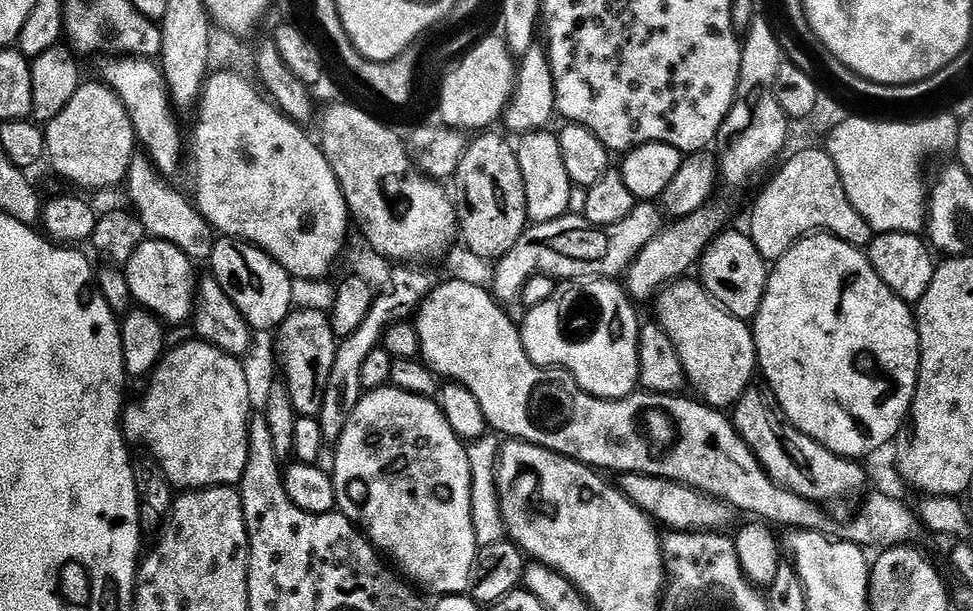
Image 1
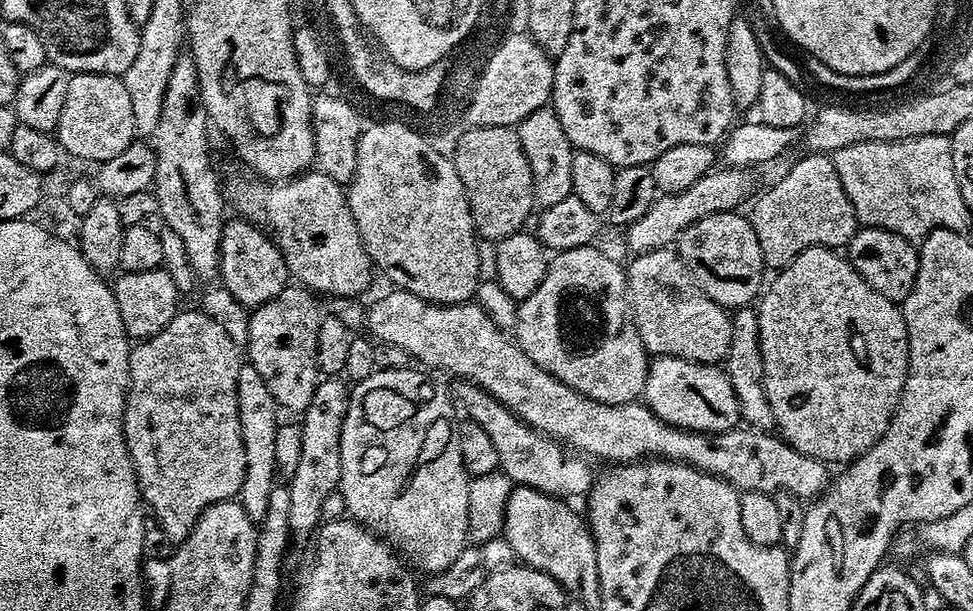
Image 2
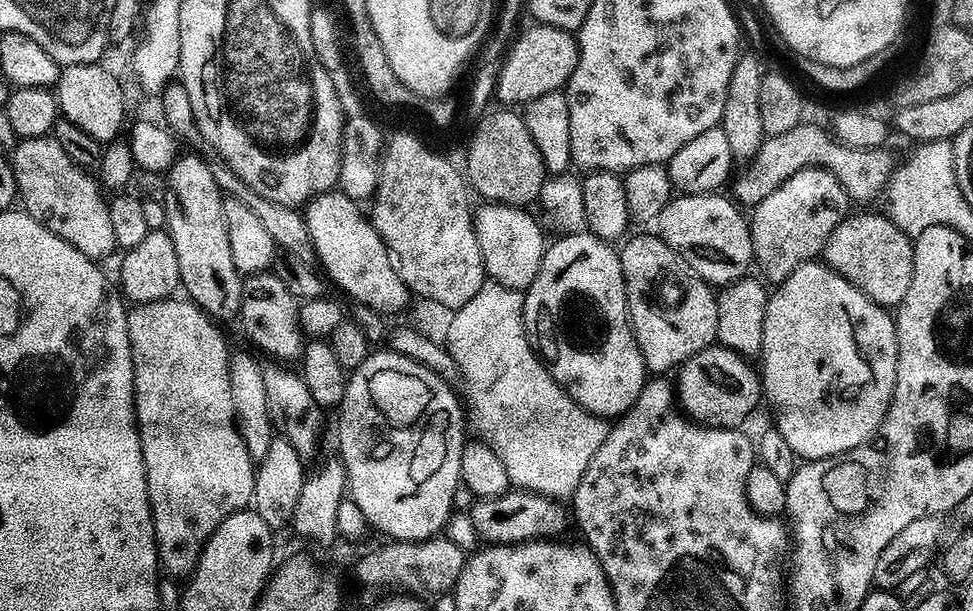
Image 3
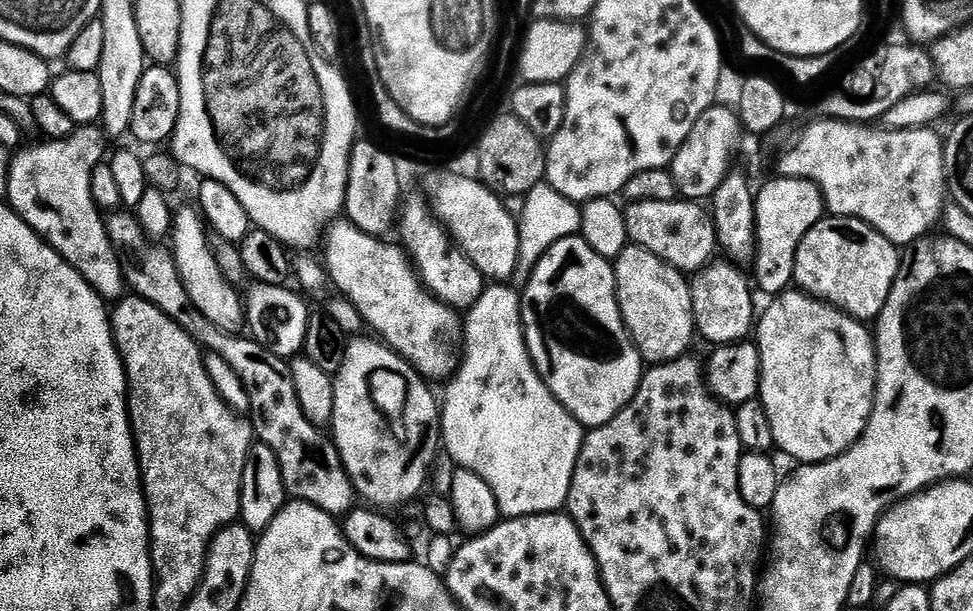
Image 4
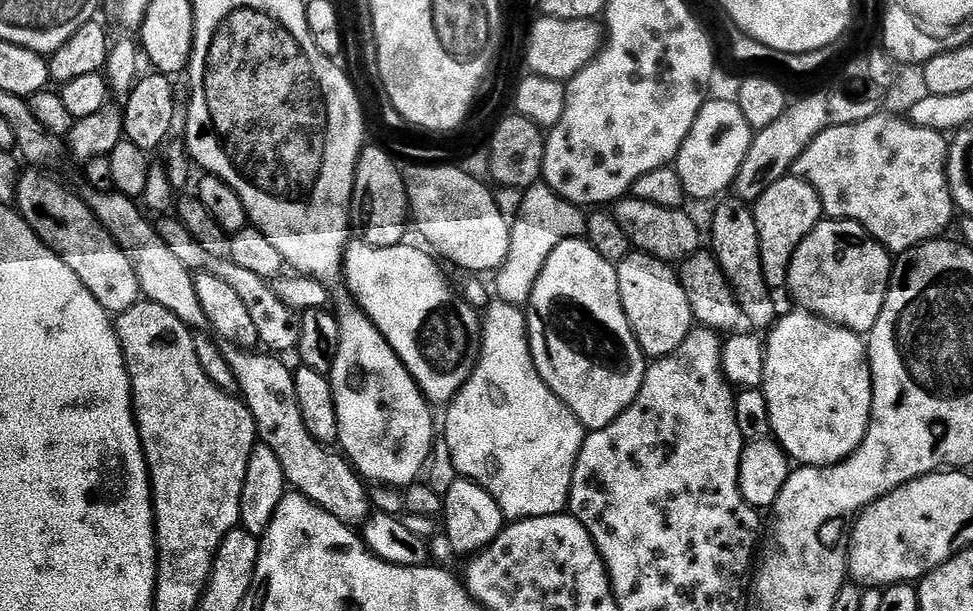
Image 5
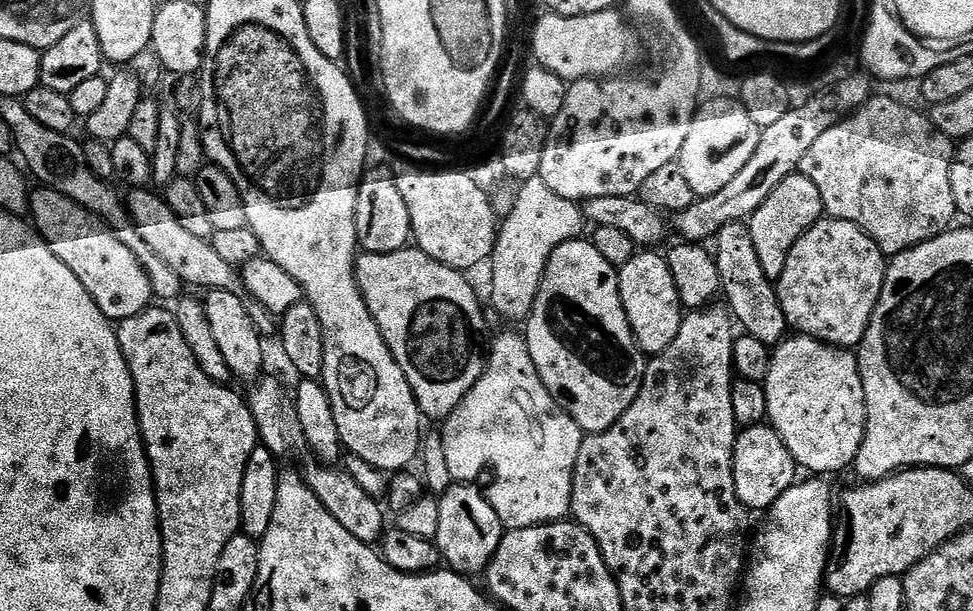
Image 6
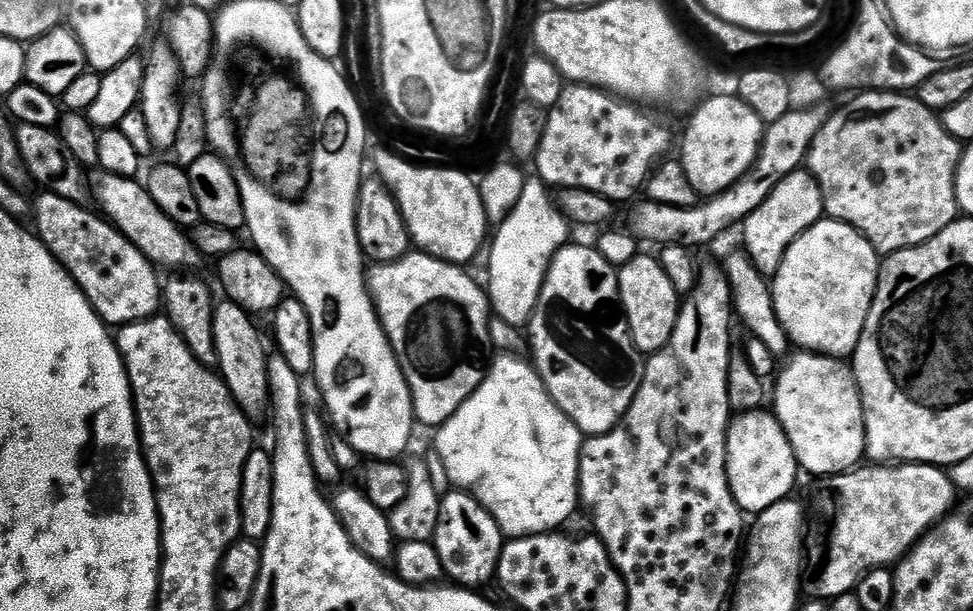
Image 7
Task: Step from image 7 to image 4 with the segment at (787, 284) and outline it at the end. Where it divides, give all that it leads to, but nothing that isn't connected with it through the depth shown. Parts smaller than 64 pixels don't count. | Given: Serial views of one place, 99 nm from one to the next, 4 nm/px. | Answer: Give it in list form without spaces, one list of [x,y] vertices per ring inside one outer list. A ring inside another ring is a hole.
[[[825,215],[798,246],[792,271],[795,287],[861,322],[875,321],[902,267],[902,252],[878,230],[853,216]]]

